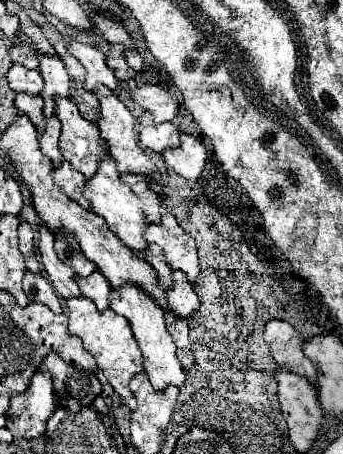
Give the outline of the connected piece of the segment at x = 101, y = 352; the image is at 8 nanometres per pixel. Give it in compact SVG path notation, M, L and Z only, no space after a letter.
M86 296L68 298L66 308L68 308L68 330L72 334L80 336L84 348L96 358L98 368L104 372L104 376L108 378L114 392L120 396L120 400L130 410L134 410L136 408L136 398L132 396L128 384L130 384L130 380L132 380L132 376L136 372L142 372L142 354L140 354L140 348L138 348L138 344L134 340L130 322L124 316L118 316L110 308L106 308L104 312L98 312L94 302L90 298L86 298Z

